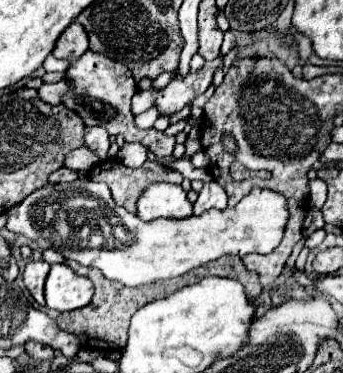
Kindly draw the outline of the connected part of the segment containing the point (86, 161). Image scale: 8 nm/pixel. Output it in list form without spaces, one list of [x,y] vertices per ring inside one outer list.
[[[84,144],[84,146],[72,150],[72,152],[66,156],[64,166],[70,168],[70,170],[90,170],[90,168],[94,168],[94,164],[98,164],[98,162],[100,162],[98,154],[94,154],[94,152]]]

